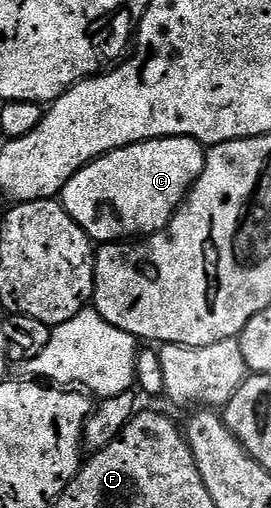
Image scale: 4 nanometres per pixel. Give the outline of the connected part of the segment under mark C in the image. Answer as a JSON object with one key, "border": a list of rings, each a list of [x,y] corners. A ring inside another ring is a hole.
{"border":[[[164,136],[162,140],[144,140],[91,161],[81,168],[60,194],[69,217],[94,242],[125,242],[130,238],[148,238],[162,232],[177,213],[181,203],[193,189],[193,183],[203,174],[206,145],[189,136]]]}

